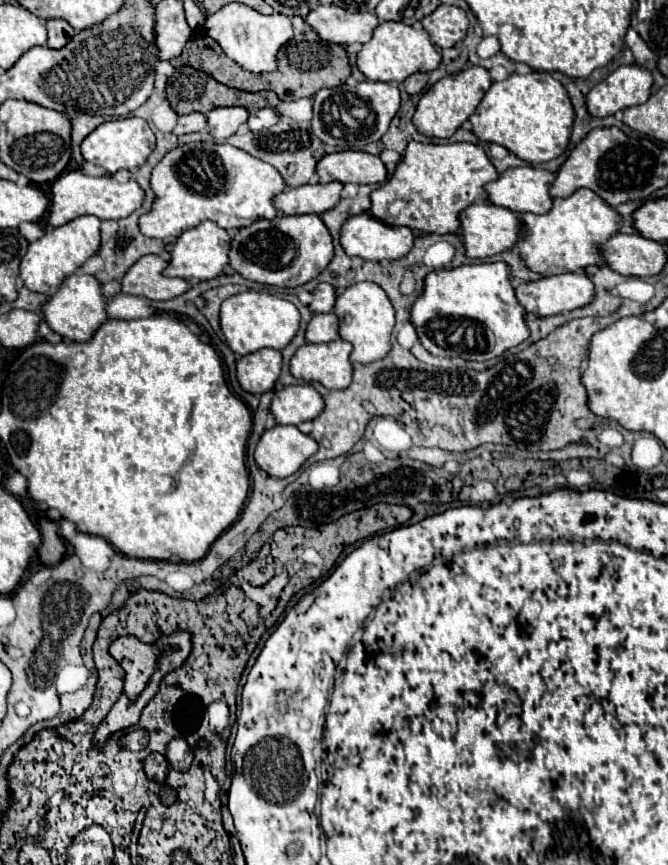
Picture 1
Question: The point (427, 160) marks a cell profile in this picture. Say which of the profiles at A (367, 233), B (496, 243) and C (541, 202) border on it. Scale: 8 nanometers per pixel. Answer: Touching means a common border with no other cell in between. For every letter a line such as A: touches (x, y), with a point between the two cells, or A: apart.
A: touches (391, 224)
B: touches (465, 208)
C: touches (486, 184)

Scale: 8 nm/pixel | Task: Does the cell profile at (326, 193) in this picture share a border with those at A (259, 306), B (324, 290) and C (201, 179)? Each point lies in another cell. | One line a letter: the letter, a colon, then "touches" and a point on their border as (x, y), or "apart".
A: apart
B: apart
C: touches (274, 196)

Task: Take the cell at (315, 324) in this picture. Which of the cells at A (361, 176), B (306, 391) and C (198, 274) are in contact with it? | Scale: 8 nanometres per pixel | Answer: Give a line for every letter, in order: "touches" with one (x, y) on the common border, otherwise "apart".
A: apart
B: apart
C: apart

